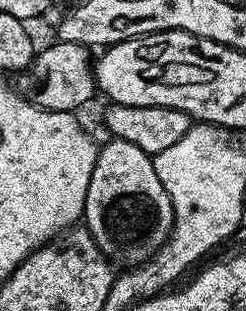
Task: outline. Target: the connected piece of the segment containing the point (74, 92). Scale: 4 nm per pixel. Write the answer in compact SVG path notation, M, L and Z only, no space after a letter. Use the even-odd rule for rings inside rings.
M54 40L38 52L25 69L19 73L21 85L19 92L26 101L47 111L73 113L80 105L85 105L95 94L95 78L93 75L94 62L89 61L90 50L79 43L67 43Z

